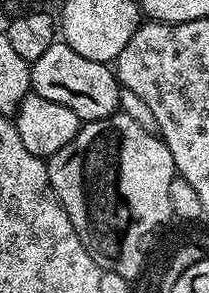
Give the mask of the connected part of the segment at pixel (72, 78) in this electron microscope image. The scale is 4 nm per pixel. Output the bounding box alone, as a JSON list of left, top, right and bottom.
[30,40,120,122]

